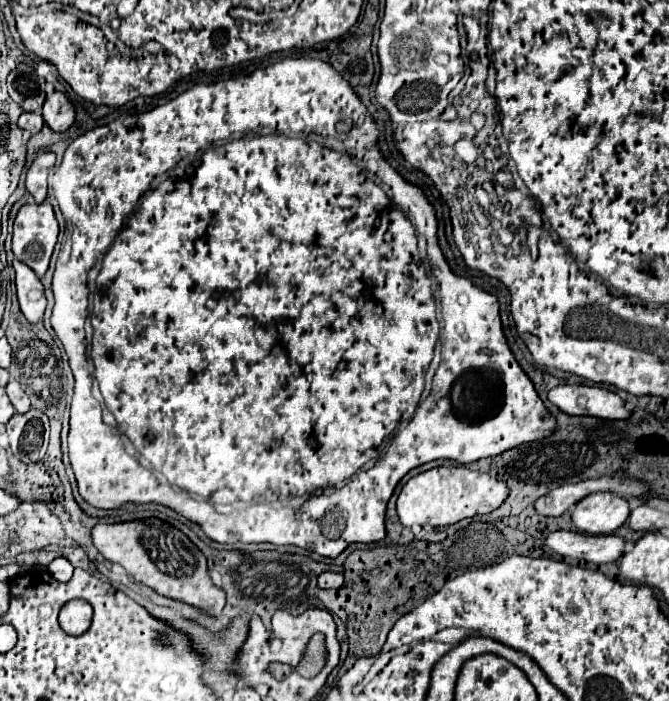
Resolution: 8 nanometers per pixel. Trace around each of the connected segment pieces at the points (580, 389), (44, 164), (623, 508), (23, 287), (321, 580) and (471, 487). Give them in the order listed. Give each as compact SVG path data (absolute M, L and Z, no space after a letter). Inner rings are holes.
M558 385L548 391L548 399L568 415L588 415L598 419L628 419L630 411L618 393L590 385Z
M42 153L34 159L26 173L26 189L36 199L36 203L42 203L46 199L46 179L54 167L54 159L54 153Z
M592 493L572 509L572 523L582 533L604 535L616 531L630 515L628 501L616 493ZM602 527L602 529L590 529Z
M14 259L14 269L16 269L16 291L18 291L16 295L18 295L20 311L30 323L38 323L46 309L44 287L28 265Z
M326 571L318 577L318 587L320 589L340 589L342 585L344 585L344 575L342 573Z
M452 467L450 475L442 477L438 469L430 469L430 471L414 475L402 487L396 507L398 507L398 515L404 527L412 527L412 525L444 527L444 525L458 523L466 517L492 513L506 501L508 493L510 493L508 485L488 473L470 471L466 467Z

